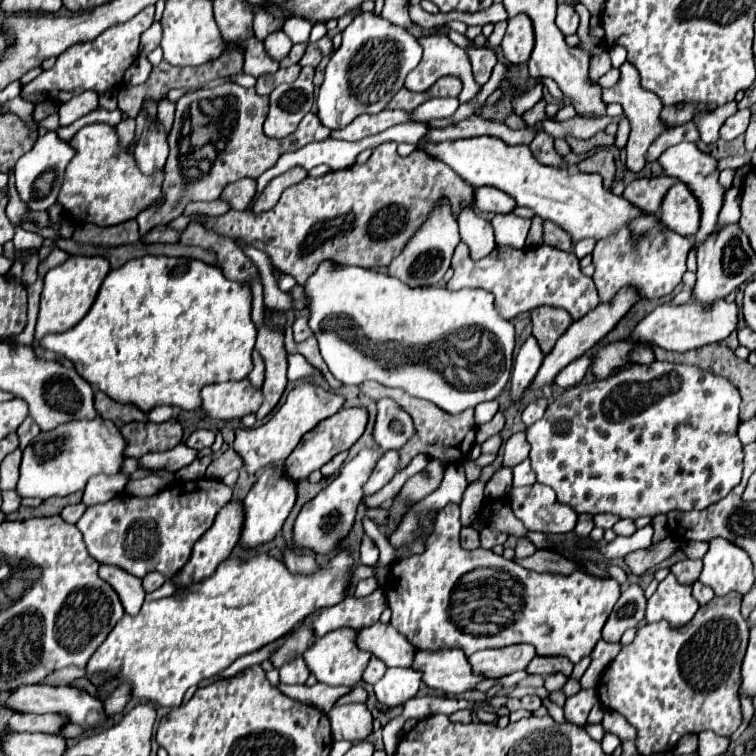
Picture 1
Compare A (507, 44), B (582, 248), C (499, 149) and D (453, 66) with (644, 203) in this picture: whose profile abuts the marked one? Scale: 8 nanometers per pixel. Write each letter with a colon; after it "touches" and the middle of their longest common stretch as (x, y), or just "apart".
A: apart
B: apart
C: touches (632, 204)
D: apart

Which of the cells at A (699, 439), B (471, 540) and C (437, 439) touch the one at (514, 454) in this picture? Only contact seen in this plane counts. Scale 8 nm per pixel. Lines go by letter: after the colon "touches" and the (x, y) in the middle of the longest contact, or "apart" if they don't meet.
A: touches (528, 443)
B: apart
C: apart

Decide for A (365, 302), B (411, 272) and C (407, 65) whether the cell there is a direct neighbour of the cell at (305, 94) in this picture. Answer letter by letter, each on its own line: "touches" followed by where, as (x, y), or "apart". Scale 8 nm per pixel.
A: apart
B: apart
C: touches (323, 78)

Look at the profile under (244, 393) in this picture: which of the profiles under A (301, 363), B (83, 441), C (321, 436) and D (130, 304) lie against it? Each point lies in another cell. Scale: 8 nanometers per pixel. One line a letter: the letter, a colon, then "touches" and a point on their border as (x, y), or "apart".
A: apart
B: apart
C: apart
D: touches (216, 382)

